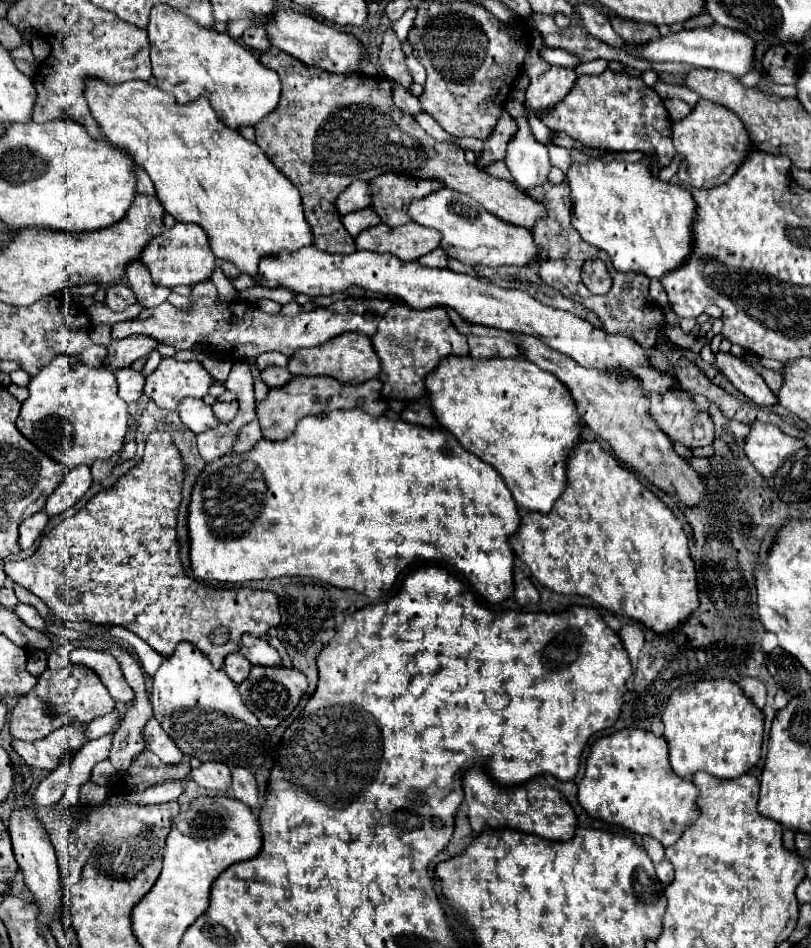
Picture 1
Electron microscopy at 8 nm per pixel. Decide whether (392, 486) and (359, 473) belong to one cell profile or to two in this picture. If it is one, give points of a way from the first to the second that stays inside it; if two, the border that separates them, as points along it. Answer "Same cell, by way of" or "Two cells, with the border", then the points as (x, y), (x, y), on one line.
Same cell, by way of (375, 479)

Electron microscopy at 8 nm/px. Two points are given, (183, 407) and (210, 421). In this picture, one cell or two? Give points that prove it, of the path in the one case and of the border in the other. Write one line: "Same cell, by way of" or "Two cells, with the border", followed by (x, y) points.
Same cell, by way of (196, 413)

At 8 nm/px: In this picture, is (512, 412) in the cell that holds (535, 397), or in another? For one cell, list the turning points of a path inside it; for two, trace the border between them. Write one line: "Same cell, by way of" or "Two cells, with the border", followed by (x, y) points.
Same cell, by way of (524, 402)

